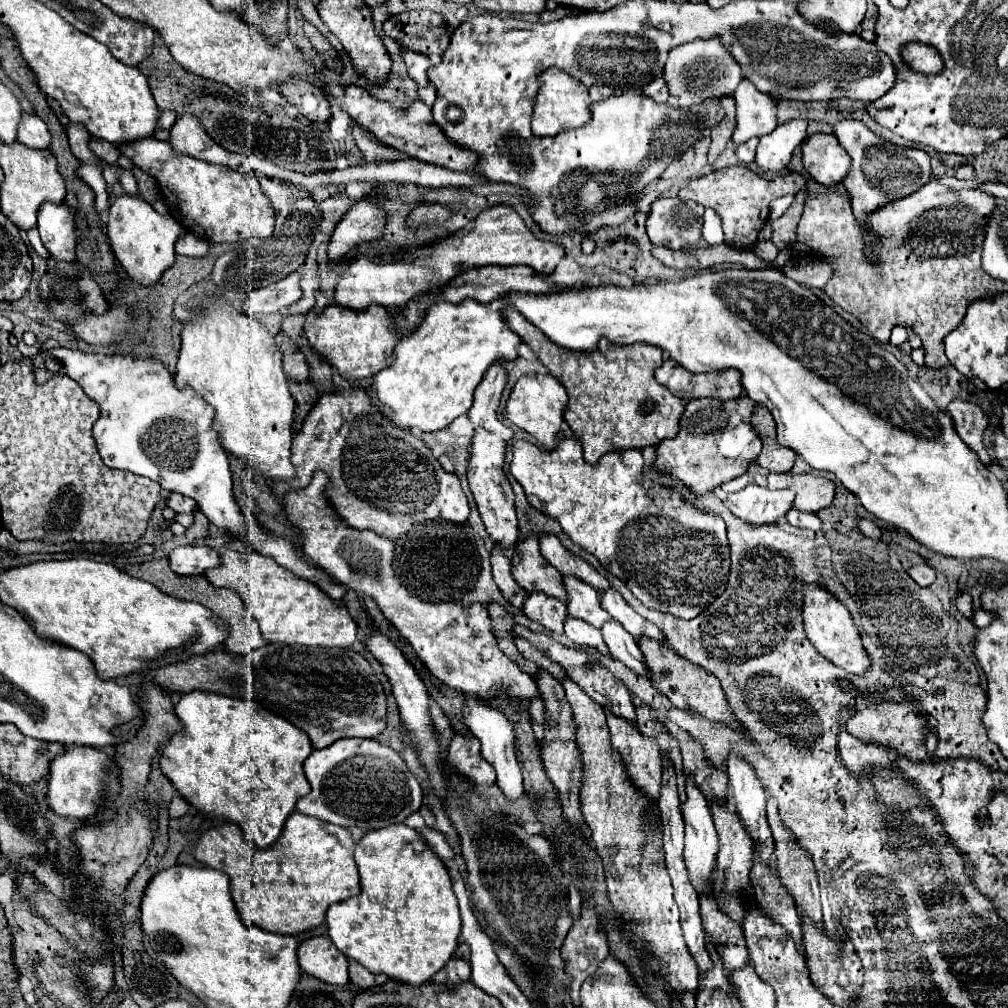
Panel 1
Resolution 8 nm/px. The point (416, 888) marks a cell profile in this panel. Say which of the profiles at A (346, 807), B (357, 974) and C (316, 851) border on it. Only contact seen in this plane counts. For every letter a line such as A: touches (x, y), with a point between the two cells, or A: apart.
A: touches (384, 827)
B: touches (369, 969)
C: touches (359, 884)

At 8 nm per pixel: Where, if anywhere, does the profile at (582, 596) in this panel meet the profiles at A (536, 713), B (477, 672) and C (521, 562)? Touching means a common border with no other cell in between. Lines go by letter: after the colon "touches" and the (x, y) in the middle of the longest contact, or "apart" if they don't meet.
A: apart
B: apart
C: touches (565, 588)

